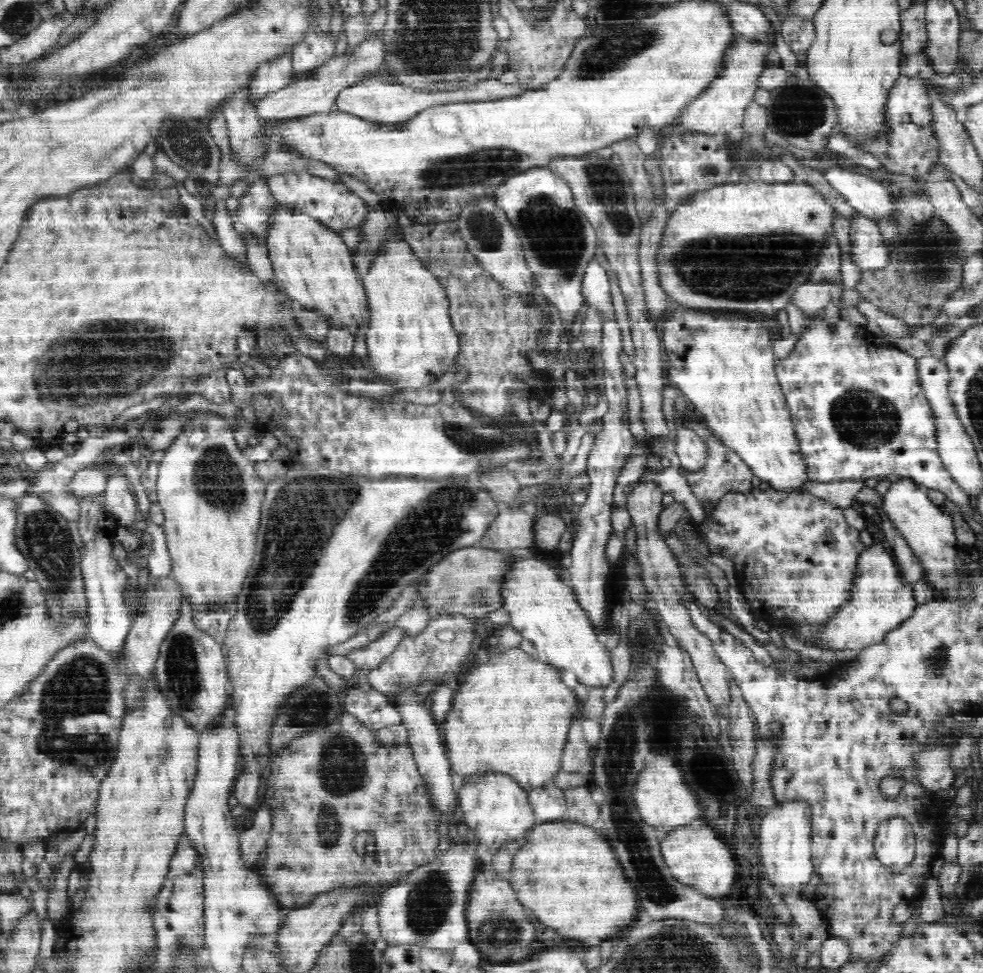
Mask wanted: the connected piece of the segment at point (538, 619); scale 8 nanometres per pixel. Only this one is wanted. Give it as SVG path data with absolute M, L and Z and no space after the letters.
M532 550L514 566L503 592L503 609L509 612L509 625L522 638L530 640L537 656L554 667L558 674L573 672L580 684L588 688L606 688L614 682L614 666L611 652L598 641L599 631L594 626L589 612L574 593L573 588L563 584L559 575L550 567L532 556Z

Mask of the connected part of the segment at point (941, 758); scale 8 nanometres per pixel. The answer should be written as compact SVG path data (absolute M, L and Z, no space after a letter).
M946 744L924 750L916 756L918 768L918 781L930 792L952 788L957 772L950 764L950 753L956 744Z

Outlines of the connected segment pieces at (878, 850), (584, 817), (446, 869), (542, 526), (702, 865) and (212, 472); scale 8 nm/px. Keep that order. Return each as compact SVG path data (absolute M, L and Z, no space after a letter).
M892 816L878 822L873 838L875 855L882 864L904 868L915 857L916 835L913 824L903 816Z
M589 783L563 790L567 802L565 820L577 820L590 825L596 822L599 807L592 798L593 788L593 783Z
M469 836L466 840L453 841L451 847L446 851L446 854L440 856L426 864L420 866L420 870L410 871L403 876L404 880L391 884L385 887L381 892L382 896L377 896L380 900L376 900L378 904L378 919L380 922L380 934L386 940L388 947L397 946L418 946L420 949L434 950L440 953L452 953L457 944L468 938L468 928L466 928L466 902L469 901L469 892L472 886L474 877L476 876L478 866L478 854L476 854L474 840Z
M556 514L537 515L533 523L533 550L556 550L565 528L566 520Z
M702 818L692 821L689 825L664 832L661 849L671 873L680 882L692 884L700 892L710 896L726 896L730 892L738 869L736 860L734 860L734 852L720 837L720 833L714 830L712 825L704 824Z
M212 412L195 416L166 449L158 464L157 503L165 516L162 528L172 565L171 575L182 590L183 600L188 601L194 611L234 605L254 562L266 485L257 481L261 479L254 471L254 463L238 448L228 418Z

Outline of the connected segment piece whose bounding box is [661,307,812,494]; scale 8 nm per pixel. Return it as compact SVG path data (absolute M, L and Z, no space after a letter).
M677 307L670 318L661 324L661 343L668 355L667 370L671 384L676 384L704 425L715 434L723 445L738 453L748 465L752 476L766 481L770 489L778 492L804 494L812 481L809 466L802 454L800 441L794 428L785 391L780 384L770 332L760 322L744 318L716 318L708 314L696 314Z

